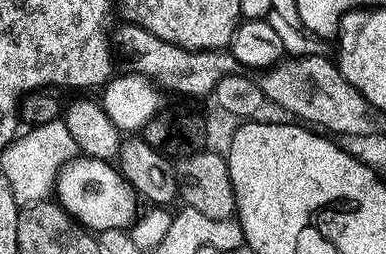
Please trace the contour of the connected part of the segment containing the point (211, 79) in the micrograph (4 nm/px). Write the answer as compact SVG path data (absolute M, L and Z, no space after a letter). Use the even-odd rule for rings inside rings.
M120 22L113 31L113 47L118 58L128 63L130 70L137 75L154 81L160 88L168 87L181 95L207 95L214 92L215 86L226 74L234 72L237 64L230 50L190 51L173 45L173 41L161 41L153 37L149 29L136 23ZM123 58L123 59L122 59Z

